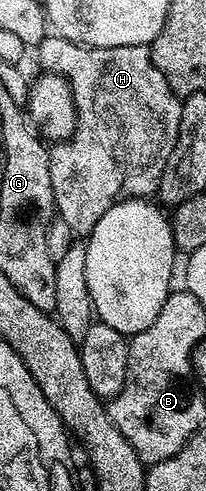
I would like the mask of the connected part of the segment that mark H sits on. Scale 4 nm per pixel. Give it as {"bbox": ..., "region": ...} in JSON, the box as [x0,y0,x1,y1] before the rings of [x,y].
{"bbox":[36,34,182,238],"region":[[[47,34],[36,45],[36,52],[41,71],[62,76],[74,99],[76,131],[69,140],[55,143],[49,149],[50,177],[57,219],[63,220],[75,237],[86,238],[96,222],[100,222],[100,218],[104,218],[104,214],[121,200],[150,198],[157,193],[166,159],[176,146],[182,100],[170,89],[160,70],[156,70],[150,60],[150,49],[145,44],[86,48],[60,35]]]}

